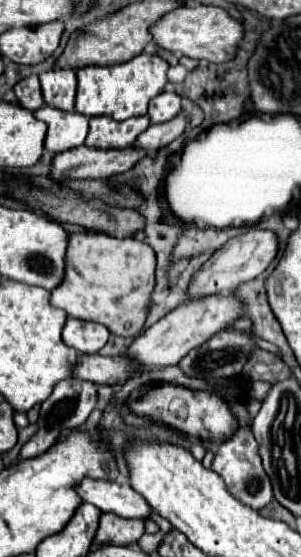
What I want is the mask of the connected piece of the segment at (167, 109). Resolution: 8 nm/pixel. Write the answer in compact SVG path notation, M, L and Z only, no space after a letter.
M164 91L160 95L156 95L152 101L150 101L150 107L148 107L148 117L152 123L164 123L164 121L170 121L172 117L176 117L180 113L180 103L182 103L182 97L178 93L172 93L172 91Z

